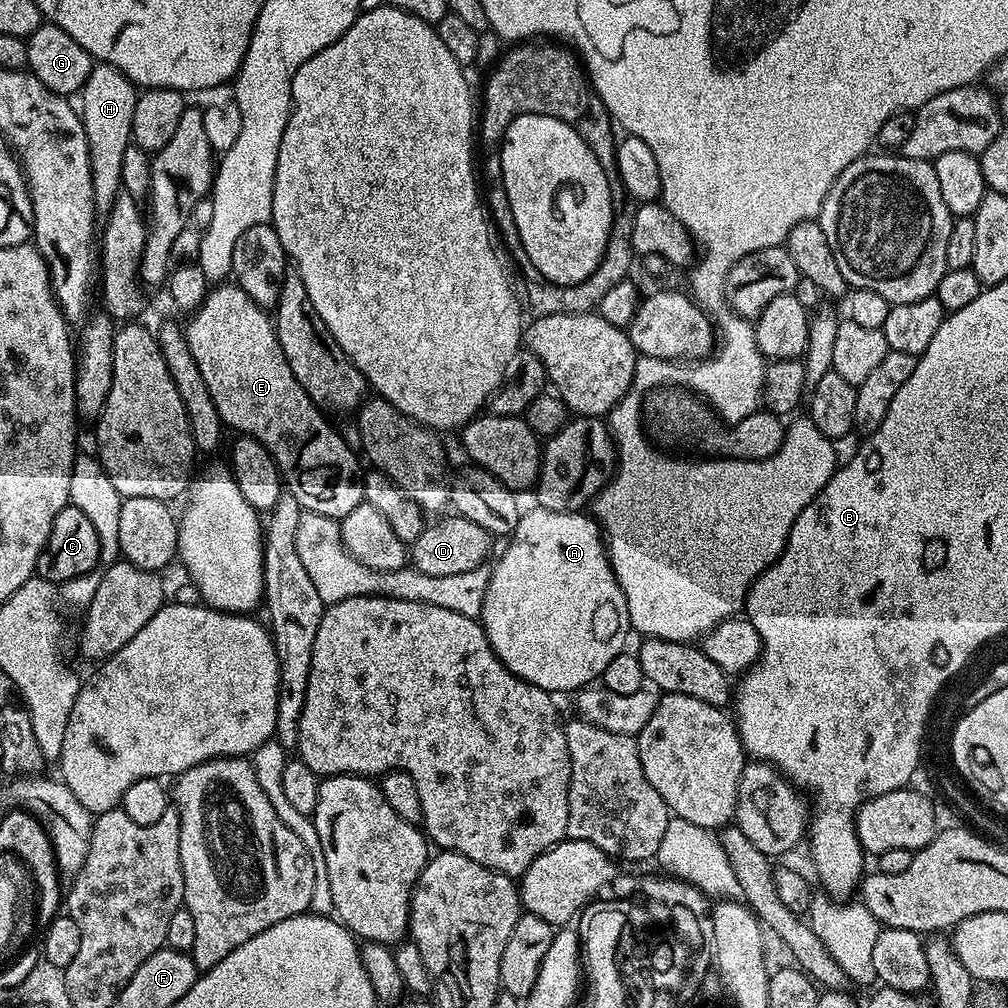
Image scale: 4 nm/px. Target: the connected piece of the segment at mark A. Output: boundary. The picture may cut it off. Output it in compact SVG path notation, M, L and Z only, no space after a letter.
M532 506L532 509L525 511L520 517L518 526L512 531L512 535L507 537L504 553L496 560L496 565L491 565L488 574L488 585L486 594L482 602L482 610L479 614L479 621L484 626L484 633L494 650L498 654L501 662L510 669L518 678L538 686L543 692L559 694L559 692L569 692L575 694L589 686L595 685L603 677L606 666L610 666L610 661L625 651L628 640L628 632L632 628L630 614L626 606L626 596L622 594L622 586L618 586L616 575L612 569L612 563L608 561L608 549L604 543L604 537L600 531L599 524L591 515L583 511L559 512L558 510L546 510L539 506Z

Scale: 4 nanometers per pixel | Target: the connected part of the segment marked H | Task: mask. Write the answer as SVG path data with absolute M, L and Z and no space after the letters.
M93 63L90 74L78 96L80 121L86 130L86 142L90 146L90 170L94 182L94 202L97 213L107 214L114 206L115 196L122 191L122 158L132 144L134 126L134 106L138 95L137 85L133 84L122 70L109 64Z

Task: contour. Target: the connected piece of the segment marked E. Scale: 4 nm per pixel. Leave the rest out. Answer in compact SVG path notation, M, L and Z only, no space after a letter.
M220 282L209 291L207 298L202 301L200 307L187 317L188 324L183 325L184 337L190 346L190 354L194 354L194 362L198 362L198 370L202 373L202 379L206 381L206 386L210 390L210 398L214 398L214 406L225 425L231 431L233 428L233 433L242 436L253 436L255 440L262 442L262 446L266 446L266 450L274 458L276 467L280 469L287 492L294 494L294 498L298 498L303 511L322 514L330 517L331 520L339 522L346 514L350 514L350 510L354 510L354 506L364 503L362 467L360 468L359 462L356 461L356 456L352 453L351 446L332 429L332 424L328 421L331 419L316 407L316 404L306 394L306 390L302 390L298 378L294 378L294 370L290 370L290 362L286 362L286 354L282 354L282 346L276 337L276 326L273 317L269 313L267 316L264 312L267 311L258 302L254 302L254 298L250 298L250 294L246 294L246 290L242 290L235 282Z

